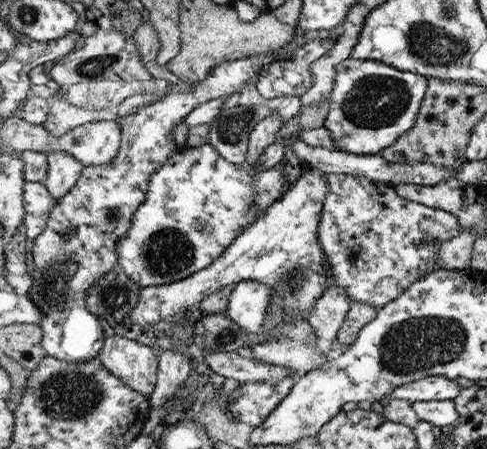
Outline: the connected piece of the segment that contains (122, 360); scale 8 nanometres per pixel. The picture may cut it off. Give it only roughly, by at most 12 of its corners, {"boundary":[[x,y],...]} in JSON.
{"boundary":[[108,337],[100,358],[133,389],[156,390],[161,357]]}

